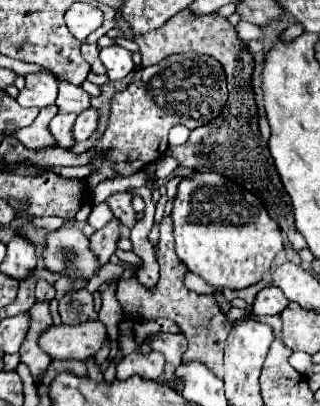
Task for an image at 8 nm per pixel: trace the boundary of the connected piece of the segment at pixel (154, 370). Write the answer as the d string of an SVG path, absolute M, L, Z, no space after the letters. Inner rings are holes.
M133 351L121 359L117 365L117 379L127 379L131 375L141 375L143 379L159 379L163 375L165 357L159 351Z

